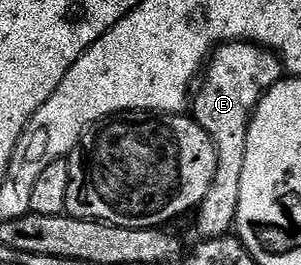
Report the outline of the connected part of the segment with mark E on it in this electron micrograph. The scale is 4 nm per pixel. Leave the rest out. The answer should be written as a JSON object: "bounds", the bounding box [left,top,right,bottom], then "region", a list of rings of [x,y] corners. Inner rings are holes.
{"bounds":[193,43,284,240],"region":[[[221,43],[211,53],[205,64],[201,82],[193,95],[193,118],[195,122],[209,133],[213,145],[217,149],[217,173],[213,173],[213,185],[209,185],[209,193],[200,201],[194,212],[195,231],[200,240],[221,239],[232,234],[237,217],[237,201],[241,201],[241,169],[245,161],[245,141],[251,124],[251,113],[262,101],[264,93],[284,78],[281,60],[276,52],[252,43]]]}

